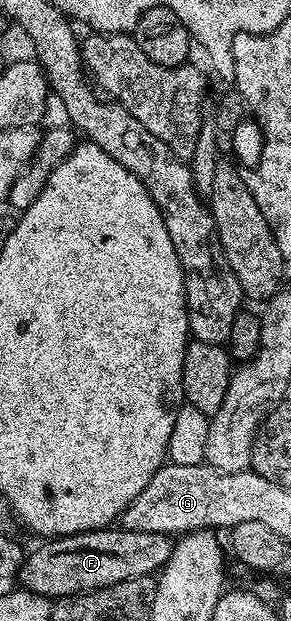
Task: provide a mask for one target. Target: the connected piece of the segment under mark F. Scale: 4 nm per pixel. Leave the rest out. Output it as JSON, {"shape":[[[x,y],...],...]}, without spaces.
{"shape":[[[109,527],[89,533],[75,533],[69,537],[53,537],[40,544],[44,545],[25,556],[19,584],[31,593],[59,599],[110,587],[126,579],[159,574],[170,559],[174,541],[167,533]]]}

